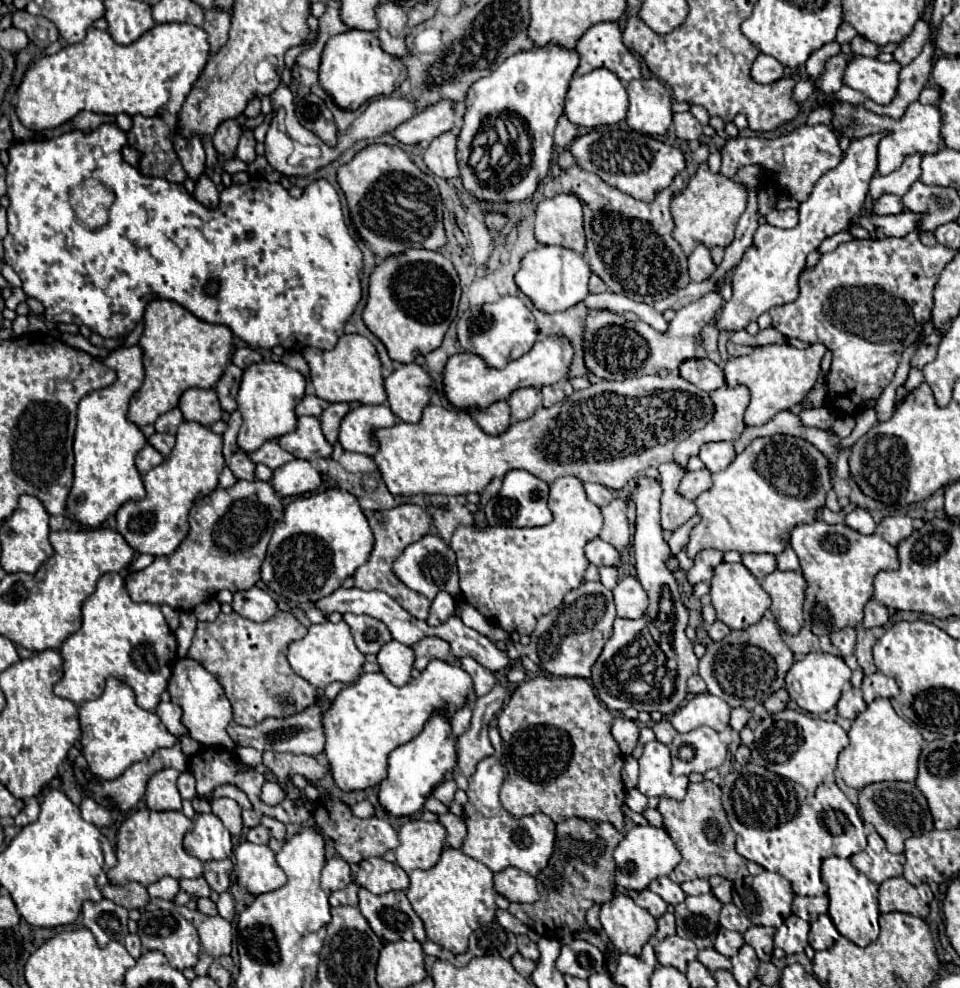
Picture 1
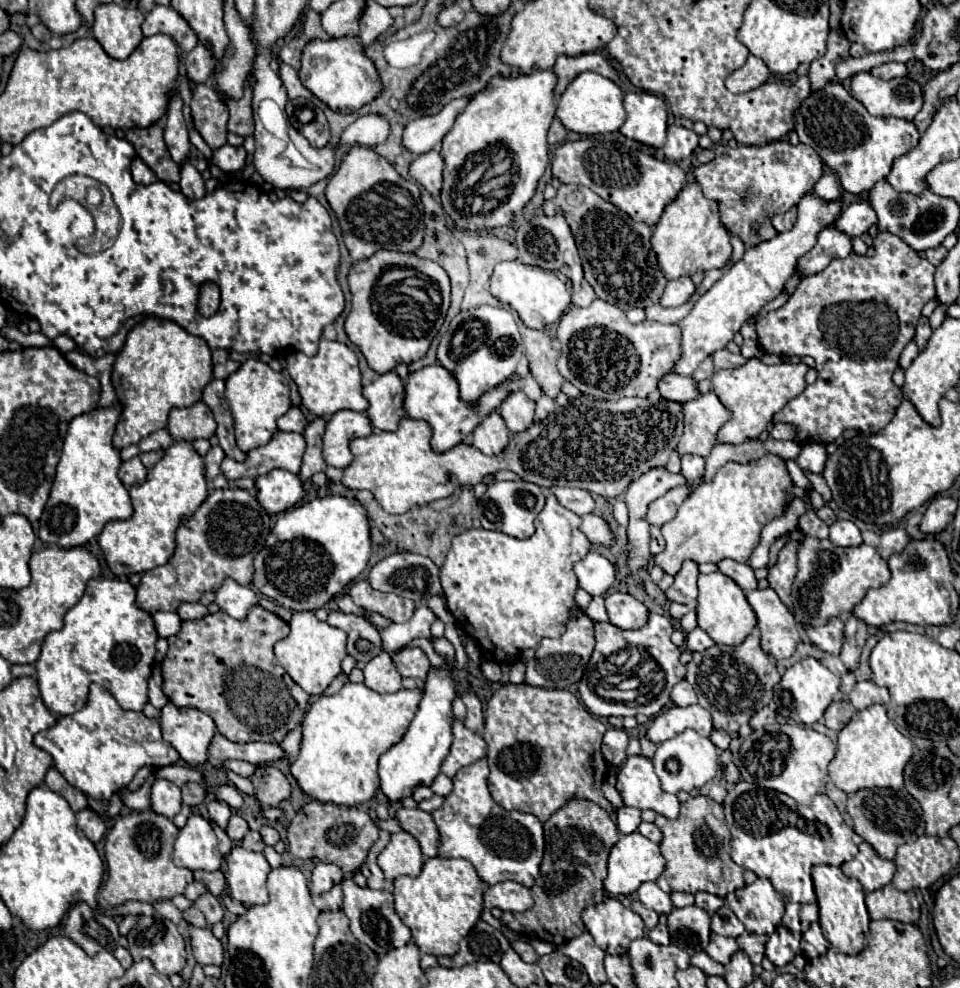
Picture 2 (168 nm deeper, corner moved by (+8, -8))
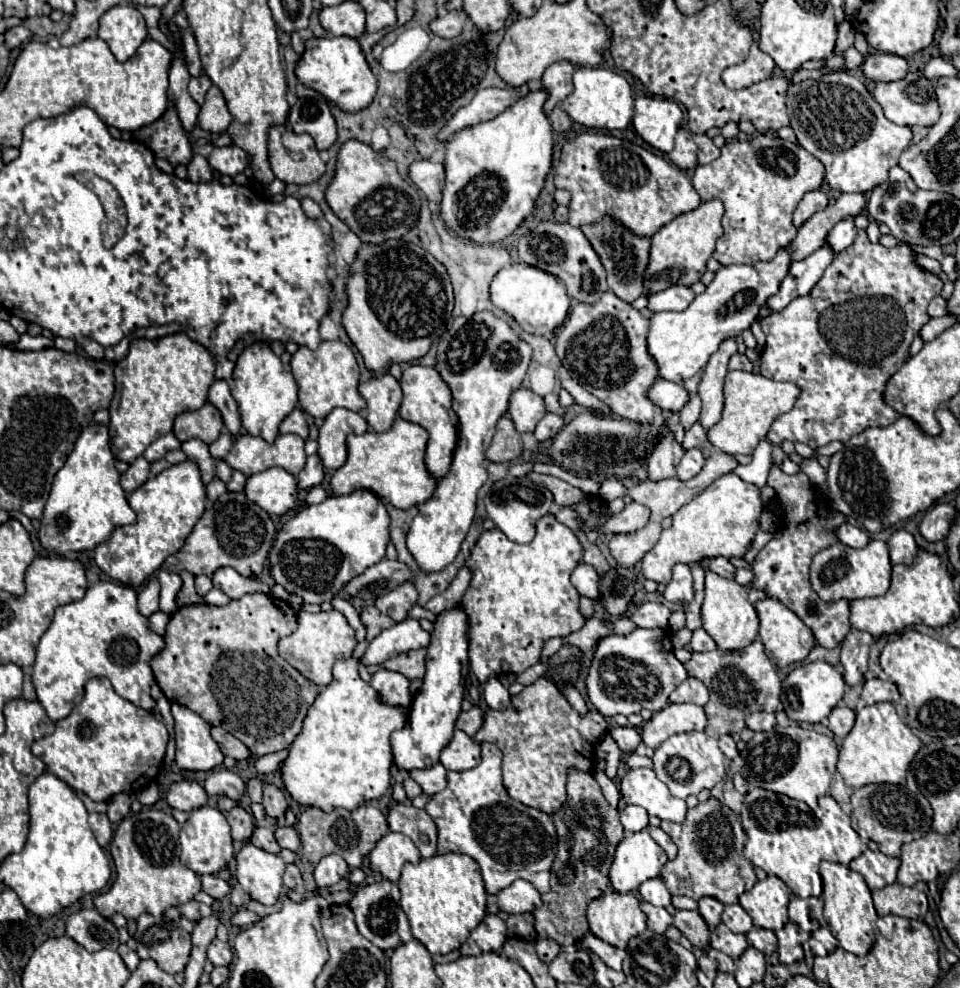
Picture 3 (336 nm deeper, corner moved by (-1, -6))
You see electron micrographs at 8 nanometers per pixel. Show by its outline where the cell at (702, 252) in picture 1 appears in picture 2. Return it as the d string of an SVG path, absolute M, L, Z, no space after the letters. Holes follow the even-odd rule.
M688 276L684 278L678 278L678 280L670 280L660 296L660 306L664 308L676 308L676 306L682 306L688 302L688 298L692 296L694 292L694 284Z

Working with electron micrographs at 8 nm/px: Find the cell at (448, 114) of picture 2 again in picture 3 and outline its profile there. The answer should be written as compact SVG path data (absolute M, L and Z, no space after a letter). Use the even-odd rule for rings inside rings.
M523 84L519 88L485 88L475 94L475 98L467 104L461 106L453 118L435 134L437 140L449 140L457 130L463 130L465 126L473 126L477 122L495 118L501 110L517 102L521 96L525 96L529 88Z

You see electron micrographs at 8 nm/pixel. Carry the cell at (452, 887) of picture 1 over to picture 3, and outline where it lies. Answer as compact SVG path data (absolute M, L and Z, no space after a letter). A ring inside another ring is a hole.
M435 854L419 864L405 864L401 878L401 908L409 918L413 936L431 954L457 950L471 930L487 916L487 892L479 864L467 854Z

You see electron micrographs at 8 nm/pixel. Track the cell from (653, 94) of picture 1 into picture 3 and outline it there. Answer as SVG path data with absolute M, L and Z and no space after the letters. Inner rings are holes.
M641 96L635 100L633 126L637 134L661 152L673 150L673 138L683 120L683 110L675 100Z

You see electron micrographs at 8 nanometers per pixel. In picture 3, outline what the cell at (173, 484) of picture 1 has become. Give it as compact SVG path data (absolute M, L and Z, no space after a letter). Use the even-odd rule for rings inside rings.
M191 458L149 478L143 486L129 494L129 506L135 510L137 520L129 526L115 528L109 540L95 548L97 566L107 576L127 586L143 584L161 568L169 554L175 554L183 546L197 520L203 516L205 502L205 482L197 462Z

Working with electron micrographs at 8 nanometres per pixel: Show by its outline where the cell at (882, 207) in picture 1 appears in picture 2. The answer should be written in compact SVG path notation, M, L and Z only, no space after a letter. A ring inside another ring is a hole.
M868 202L846 206L836 220L836 228L840 228L840 232L848 232L848 236L862 236L872 224L876 224L876 214Z

